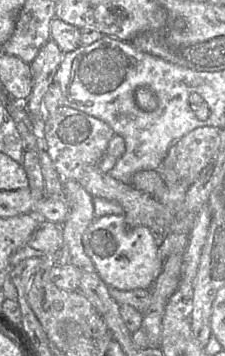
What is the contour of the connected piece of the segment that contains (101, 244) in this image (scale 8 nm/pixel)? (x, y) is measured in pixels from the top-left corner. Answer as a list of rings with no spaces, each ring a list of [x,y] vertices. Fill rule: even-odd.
[[[124,215],[95,218],[82,237],[95,271],[108,286],[119,290],[149,289],[161,271],[159,239],[145,226],[128,228]]]

